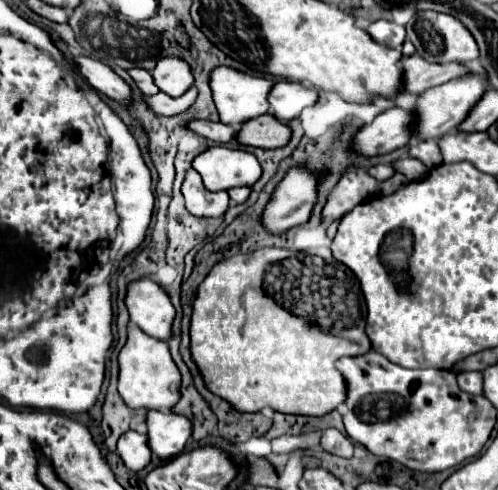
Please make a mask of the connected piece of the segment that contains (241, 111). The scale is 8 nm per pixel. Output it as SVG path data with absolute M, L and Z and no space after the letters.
M218 66L210 72L210 90L212 90L214 104L218 108L220 122L224 122L228 126L234 126L236 130L240 130L246 120L270 112L268 94L270 94L272 86L274 86L274 80L254 78L254 76L248 76L244 72L234 70L230 66Z

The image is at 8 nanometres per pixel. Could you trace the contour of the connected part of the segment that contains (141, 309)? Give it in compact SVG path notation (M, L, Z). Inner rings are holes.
M148 278L130 282L126 306L130 312L130 322L140 330L164 342L170 338L170 328L176 312L170 296L156 282Z

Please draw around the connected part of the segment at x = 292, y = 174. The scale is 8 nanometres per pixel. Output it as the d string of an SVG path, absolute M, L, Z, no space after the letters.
M302 166L290 168L284 180L276 186L274 196L262 214L266 230L280 234L292 226L306 222L316 202L316 186L316 174Z

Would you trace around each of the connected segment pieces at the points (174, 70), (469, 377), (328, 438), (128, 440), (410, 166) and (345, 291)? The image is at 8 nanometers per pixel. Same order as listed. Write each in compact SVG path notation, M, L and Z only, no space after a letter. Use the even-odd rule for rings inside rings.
M162 58L158 60L152 78L160 92L176 98L182 96L192 86L192 72L190 66L182 58Z
M460 372L456 374L458 386L468 394L482 394L482 374L480 372Z
M328 428L328 430L322 434L320 446L322 446L326 452L336 454L336 456L342 456L342 458L352 458L352 452L354 452L352 442L350 442L344 434L340 434L336 428Z
M128 430L126 434L122 434L118 442L118 454L122 456L124 464L130 470L134 472L142 470L150 462L150 454L152 454L146 434L140 434L134 430Z
M416 158L396 160L396 162L392 162L392 166L400 174L404 174L408 180L423 180L428 174L428 168Z
M268 248L262 250L254 250L250 254L238 254L232 258L226 258L222 262L218 262L210 274L202 280L202 284L198 286L196 298L194 298L194 310L192 310L192 322L190 322L190 354L194 364L198 366L204 386L214 392L216 396L224 398L232 408L242 410L242 412L260 412L264 406L270 406L276 412L282 414L302 414L302 416L324 416L328 412L332 412L338 404L342 404L346 400L346 382L342 378L342 374L336 370L336 360L342 356L360 356L364 352L370 350L370 340L364 334L364 322L366 322L366 304L364 304L364 296L360 290L360 284L356 280L352 282L342 282L340 284L330 284L324 286L324 278L322 276L304 276L302 274L302 262L298 262L298 252L294 250L284 250L278 248L278 252L274 254L276 260L268 258ZM262 278L264 278L264 290L268 290L268 294L272 294L272 298L276 298L276 302L280 302L280 308L264 290L262 290Z

